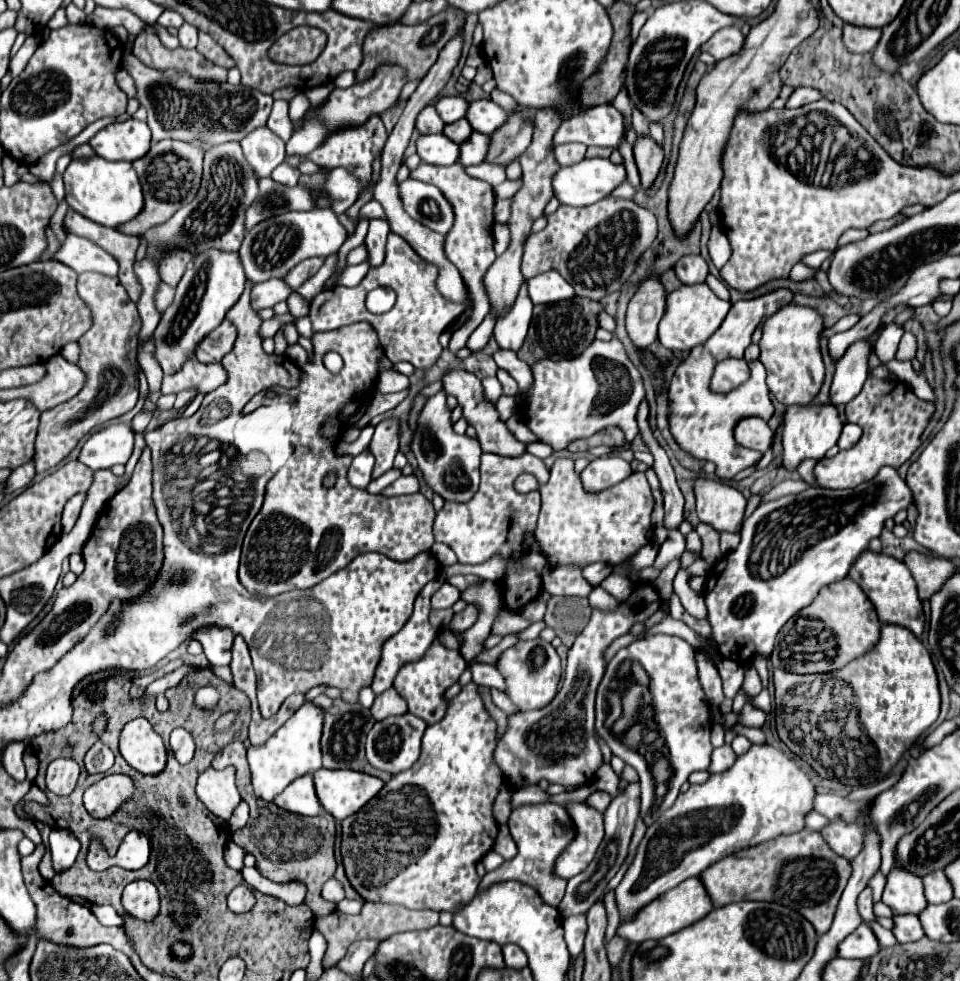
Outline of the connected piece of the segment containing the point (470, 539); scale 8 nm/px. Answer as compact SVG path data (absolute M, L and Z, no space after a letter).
M525 452L519 458L505 458L492 453L483 453L480 464L481 480L479 492L465 504L445 502L441 512L437 512L433 532L435 540L447 544L461 564L481 564L489 560L495 552L503 556L519 558L523 554L523 536L535 530L541 494L539 490L521 494L515 490L515 480L519 474L531 474L537 478L539 486L549 480L549 468L541 458Z

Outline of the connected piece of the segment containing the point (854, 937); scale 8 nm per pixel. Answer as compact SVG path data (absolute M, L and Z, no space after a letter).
M865 922L839 944L841 958L871 960L875 954L879 954L879 950L881 950L881 946L879 946L873 930Z

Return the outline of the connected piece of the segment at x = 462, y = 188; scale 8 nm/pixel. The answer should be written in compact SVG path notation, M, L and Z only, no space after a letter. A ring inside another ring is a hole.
M459 162L453 164L453 166L421 164L417 170L411 172L411 178L417 178L421 182L437 186L445 194L445 198L451 202L451 206L455 210L455 224L453 224L451 232L447 234L445 254L459 268L467 288L469 288L469 296L473 300L473 314L469 318L469 322L465 322L465 326L455 330L453 336L451 336L451 342L449 342L451 354L457 354L461 348L465 348L469 334L481 324L481 320L489 312L489 300L485 300L485 284L481 284L481 276L485 276L485 268L489 268L489 264L493 264L493 260L497 258L497 254L493 250L493 206L495 206L495 194L493 194L493 188L487 182L471 178L465 172L465 166L459 164Z

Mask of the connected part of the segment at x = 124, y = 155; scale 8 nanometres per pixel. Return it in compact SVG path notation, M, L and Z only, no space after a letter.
M127 120L115 122L107 128L99 130L91 140L89 146L95 150L97 156L111 160L111 162L133 162L145 156L151 148L151 130L145 122Z

